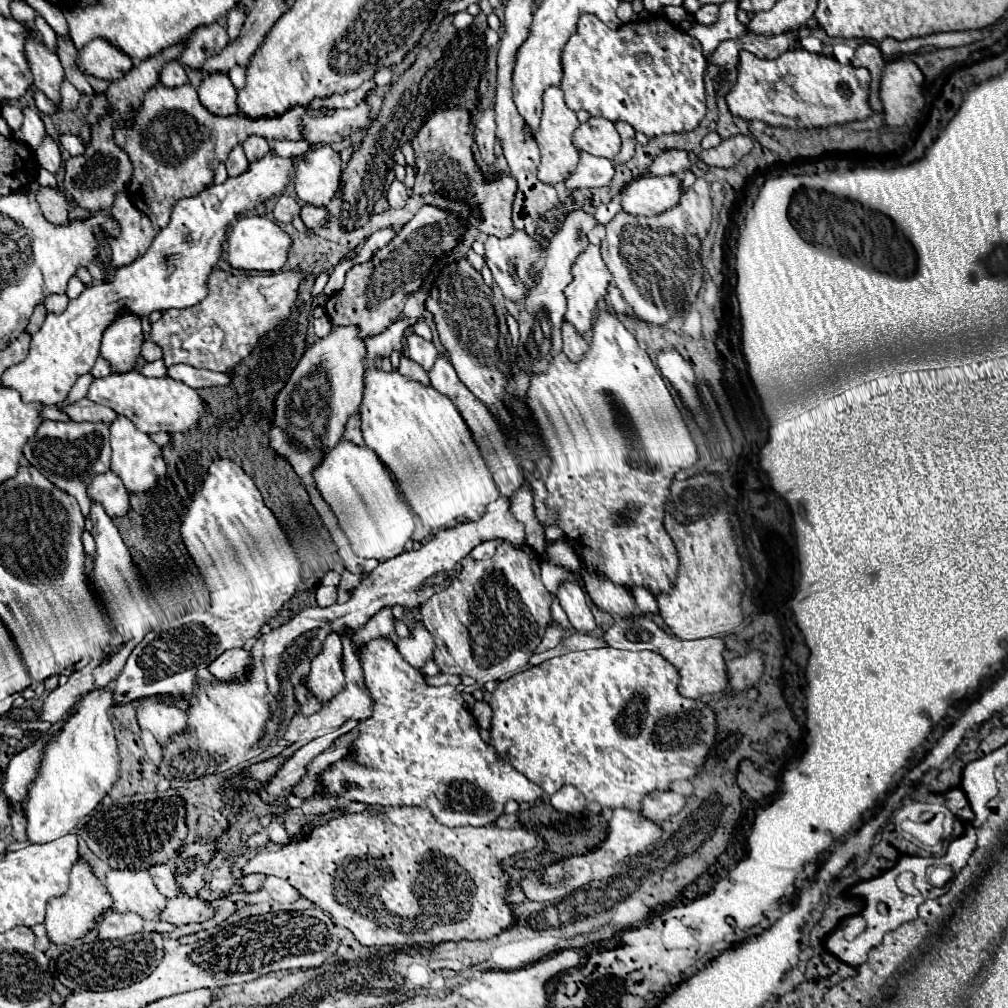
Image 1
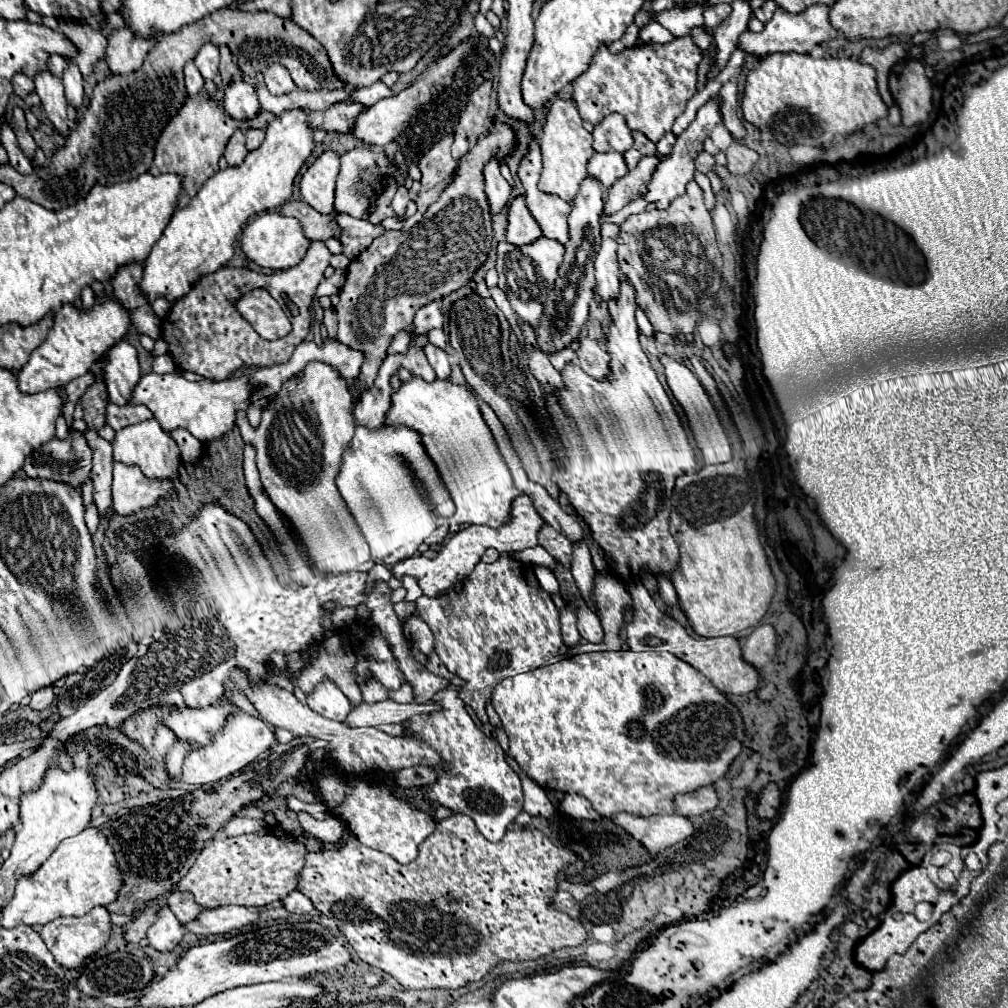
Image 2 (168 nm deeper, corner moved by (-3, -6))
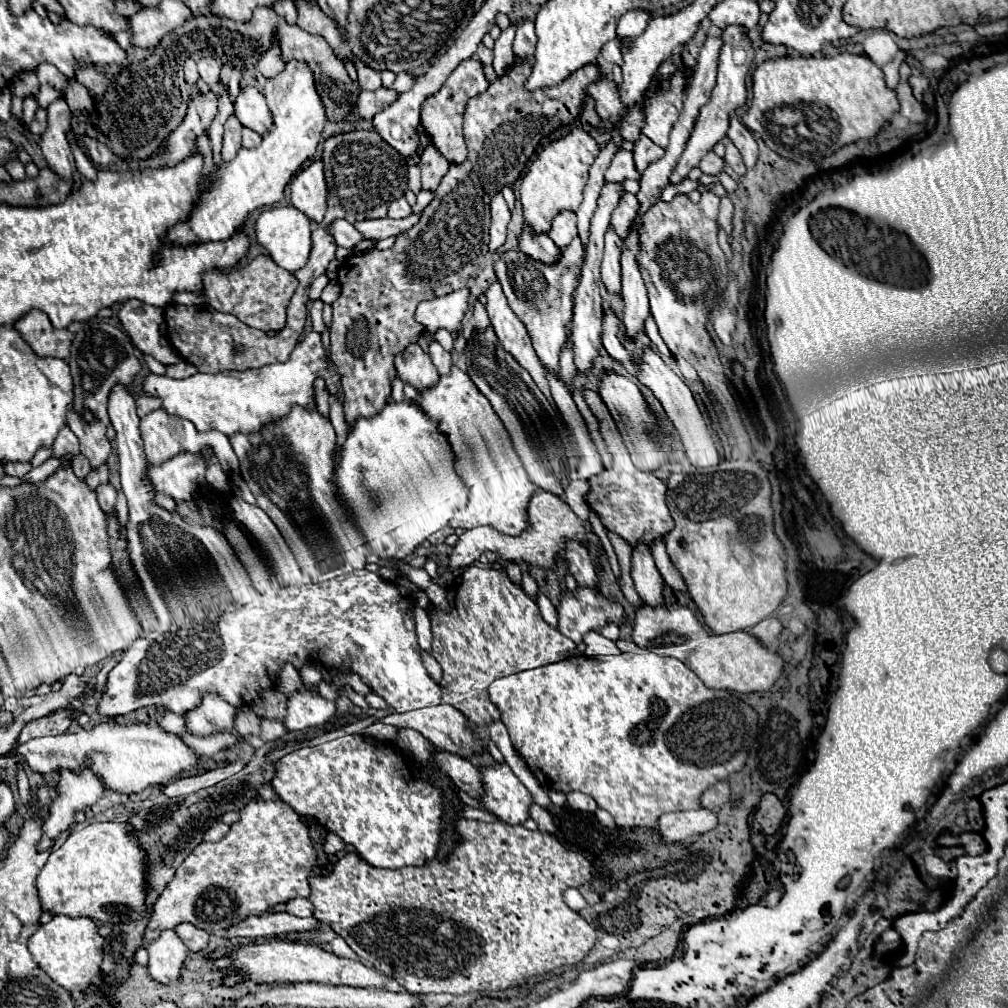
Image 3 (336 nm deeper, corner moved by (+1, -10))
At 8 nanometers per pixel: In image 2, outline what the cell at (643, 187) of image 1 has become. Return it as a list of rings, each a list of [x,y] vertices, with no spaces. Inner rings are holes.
[[[711,98],[707,100],[699,112],[697,112],[697,118],[689,124],[689,128],[677,138],[675,146],[673,146],[673,152],[669,156],[665,156],[665,160],[659,162],[651,182],[649,182],[649,188],[647,188],[647,200],[653,202],[657,208],[665,208],[669,206],[669,202],[673,202],[673,198],[679,198],[681,194],[685,194],[685,186],[687,182],[693,180],[693,172],[695,172],[695,158],[697,154],[703,150],[703,142],[709,138],[711,130],[721,124],[721,112],[719,112],[719,98]]]

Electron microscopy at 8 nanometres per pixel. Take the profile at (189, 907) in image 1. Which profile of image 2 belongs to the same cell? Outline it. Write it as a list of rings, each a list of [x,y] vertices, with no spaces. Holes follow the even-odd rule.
[[[223,906],[221,910],[201,910],[197,922],[189,922],[189,926],[185,928],[193,934],[215,936],[215,934],[227,934],[231,930],[241,930],[243,926],[255,924],[257,918],[259,918],[259,910],[255,908]]]

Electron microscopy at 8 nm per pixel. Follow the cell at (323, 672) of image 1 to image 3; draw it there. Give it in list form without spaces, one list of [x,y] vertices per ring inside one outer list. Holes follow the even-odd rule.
[[[301,688],[299,692],[289,696],[287,716],[283,720],[283,726],[287,730],[303,730],[309,726],[319,726],[329,722],[335,712],[337,712],[335,702],[325,700],[317,692]]]

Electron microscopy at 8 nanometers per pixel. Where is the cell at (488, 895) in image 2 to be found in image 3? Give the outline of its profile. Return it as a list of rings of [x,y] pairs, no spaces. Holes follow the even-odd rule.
[[[457,820],[455,830],[461,832],[459,844],[451,850],[449,856],[443,860],[433,858],[425,866],[405,866],[401,872],[395,870],[385,870],[385,868],[375,868],[361,858],[357,852],[347,852],[343,858],[339,858],[327,876],[311,876],[309,886],[311,886],[311,896],[309,902],[315,906],[313,916],[333,928],[349,946],[351,950],[367,964],[371,964],[375,970],[381,970],[381,974],[389,974],[395,978],[407,992],[417,994],[417,992],[447,992],[447,994],[467,994],[467,992],[477,992],[477,990],[505,990],[513,984],[523,982],[529,976],[545,974],[555,968],[563,966],[573,966],[583,960],[583,956],[593,948],[595,944],[595,928],[587,924],[577,912],[573,912],[565,902],[563,902],[563,892],[567,888],[581,886],[591,880],[591,862],[573,850],[567,850],[561,846],[553,836],[543,834],[539,830],[527,830],[523,826],[509,826],[505,822],[481,822],[481,820]]]

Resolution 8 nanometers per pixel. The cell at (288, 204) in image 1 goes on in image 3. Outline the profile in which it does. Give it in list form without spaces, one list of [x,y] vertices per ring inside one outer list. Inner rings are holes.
[[[335,220],[327,226],[327,230],[335,238],[337,246],[343,246],[343,248],[353,248],[357,242],[363,240],[363,236],[347,220]]]

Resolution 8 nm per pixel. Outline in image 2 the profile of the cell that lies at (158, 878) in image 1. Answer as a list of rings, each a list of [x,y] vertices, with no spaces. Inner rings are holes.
[[[167,892],[165,900],[169,902],[169,908],[173,910],[173,914],[177,916],[177,920],[181,924],[193,922],[199,914],[197,902],[193,900],[193,896],[189,892]]]

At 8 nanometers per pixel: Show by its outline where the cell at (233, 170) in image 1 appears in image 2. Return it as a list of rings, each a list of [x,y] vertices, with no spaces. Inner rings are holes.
[[[237,128],[233,132],[233,136],[229,138],[229,142],[227,142],[225,158],[227,158],[229,166],[239,166],[245,160],[245,154],[247,154],[247,148],[245,148],[245,130]]]

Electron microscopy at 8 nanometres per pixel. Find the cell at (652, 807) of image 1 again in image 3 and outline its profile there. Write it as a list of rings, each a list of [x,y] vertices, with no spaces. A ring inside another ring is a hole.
[[[717,782],[709,790],[705,790],[705,794],[701,794],[701,806],[709,808],[709,810],[717,810],[729,800],[729,794],[731,794],[729,784],[727,782]]]

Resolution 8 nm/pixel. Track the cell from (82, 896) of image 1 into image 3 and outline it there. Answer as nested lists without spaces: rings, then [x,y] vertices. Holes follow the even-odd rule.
[[[53,916],[51,922],[39,926],[29,938],[29,952],[33,954],[33,960],[71,994],[87,988],[99,972],[103,960],[103,938],[97,934],[97,926],[91,918]]]

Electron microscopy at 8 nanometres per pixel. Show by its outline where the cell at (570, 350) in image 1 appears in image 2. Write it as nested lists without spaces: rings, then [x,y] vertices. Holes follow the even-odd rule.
[[[591,338],[579,340],[577,364],[595,380],[603,382],[603,380],[607,380],[611,376],[611,370],[609,370],[611,356],[609,356],[609,352]]]

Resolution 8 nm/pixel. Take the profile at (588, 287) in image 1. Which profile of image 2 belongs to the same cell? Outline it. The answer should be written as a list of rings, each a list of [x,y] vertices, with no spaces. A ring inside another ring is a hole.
[[[603,238],[601,242],[601,248],[595,258],[595,278],[597,278],[597,292],[603,300],[619,296],[621,270],[617,262],[617,242],[613,238]]]

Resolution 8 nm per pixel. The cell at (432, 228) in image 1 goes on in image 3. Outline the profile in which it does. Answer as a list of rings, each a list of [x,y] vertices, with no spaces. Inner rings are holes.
[[[529,62],[513,66],[483,94],[469,100],[463,126],[469,152],[467,160],[463,164],[451,164],[435,190],[435,198],[421,212],[419,222],[399,234],[391,250],[373,248],[341,262],[337,270],[341,296],[331,304],[331,360],[341,374],[347,424],[381,412],[391,400],[391,380],[395,378],[393,358],[407,344],[417,342],[423,332],[423,326],[413,318],[417,304],[467,286],[489,252],[491,198],[481,184],[499,184],[499,190],[511,186],[541,140],[579,114],[585,88],[597,82],[599,68],[595,64],[583,66],[565,82],[533,92],[523,88],[529,74]]]

